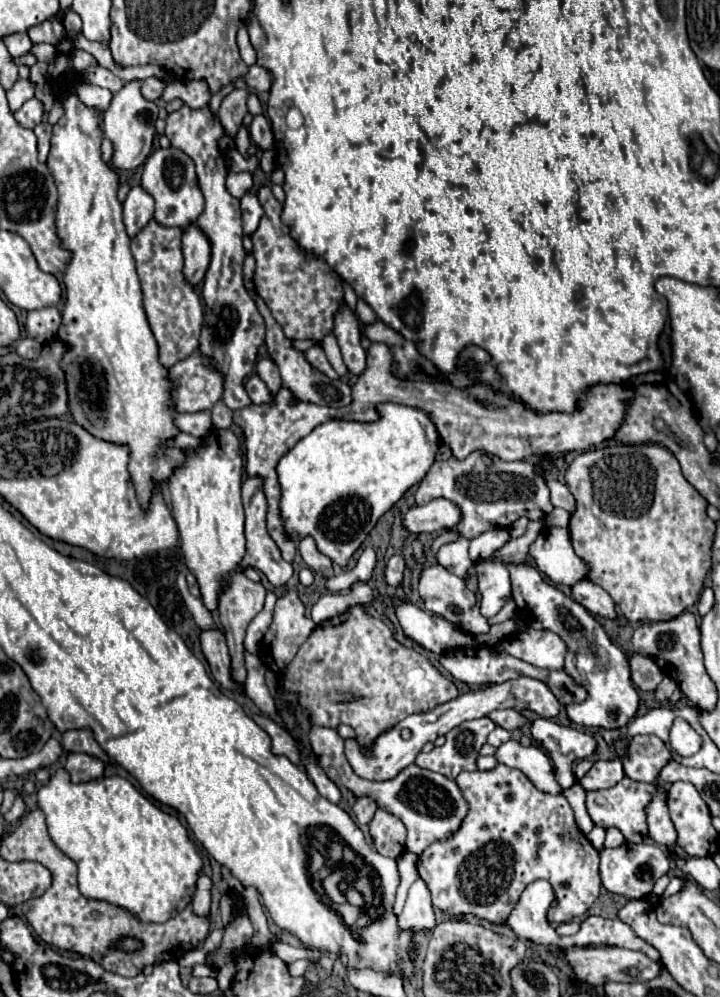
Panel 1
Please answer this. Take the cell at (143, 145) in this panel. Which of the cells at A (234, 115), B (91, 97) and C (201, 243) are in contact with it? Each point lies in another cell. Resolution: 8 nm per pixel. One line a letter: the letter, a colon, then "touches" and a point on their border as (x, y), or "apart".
A: apart
B: touches (109, 104)
C: apart

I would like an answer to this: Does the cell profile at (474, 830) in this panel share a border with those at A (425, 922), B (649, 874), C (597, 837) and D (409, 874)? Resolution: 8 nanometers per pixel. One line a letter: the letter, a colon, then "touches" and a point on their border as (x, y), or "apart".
A: touches (429, 892)
B: touches (598, 870)
C: touches (592, 844)
D: touches (417, 867)

